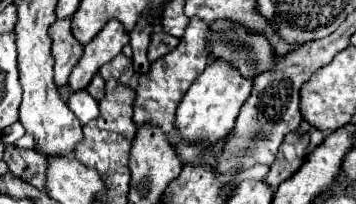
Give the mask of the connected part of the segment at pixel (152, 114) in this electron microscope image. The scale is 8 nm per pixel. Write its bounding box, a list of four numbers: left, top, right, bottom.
[134,16,210,162]

